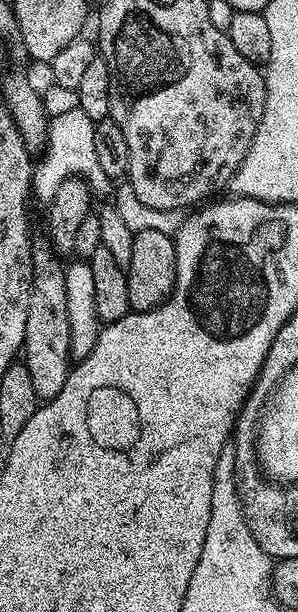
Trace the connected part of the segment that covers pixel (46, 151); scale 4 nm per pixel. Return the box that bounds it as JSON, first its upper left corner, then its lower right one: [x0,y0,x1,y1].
[31,108,114,205]

